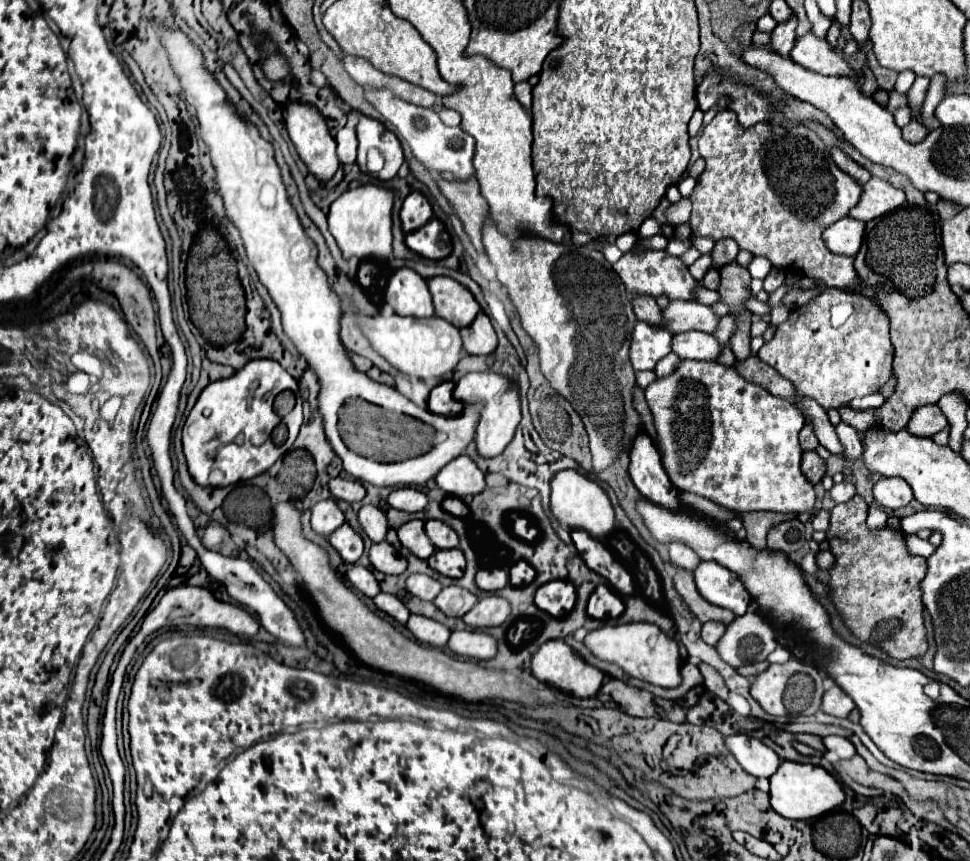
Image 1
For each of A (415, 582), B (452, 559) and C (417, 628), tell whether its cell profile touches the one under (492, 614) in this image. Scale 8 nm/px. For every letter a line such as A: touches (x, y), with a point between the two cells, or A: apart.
A: apart
B: apart
C: apart

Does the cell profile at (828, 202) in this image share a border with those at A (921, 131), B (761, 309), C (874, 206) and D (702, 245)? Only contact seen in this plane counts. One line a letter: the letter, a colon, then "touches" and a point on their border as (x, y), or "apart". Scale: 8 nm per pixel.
A: apart
B: apart
C: touches (857, 202)
D: touches (704, 236)

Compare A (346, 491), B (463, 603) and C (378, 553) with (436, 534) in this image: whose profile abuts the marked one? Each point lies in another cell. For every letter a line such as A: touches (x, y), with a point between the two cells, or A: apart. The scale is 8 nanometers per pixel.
A: apart
B: apart
C: apart

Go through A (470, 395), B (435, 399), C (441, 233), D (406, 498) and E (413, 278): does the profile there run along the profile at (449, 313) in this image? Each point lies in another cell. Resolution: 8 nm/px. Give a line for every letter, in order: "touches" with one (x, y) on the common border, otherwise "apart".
A: apart
B: apart
C: apart
D: apart
E: touches (431, 296)

